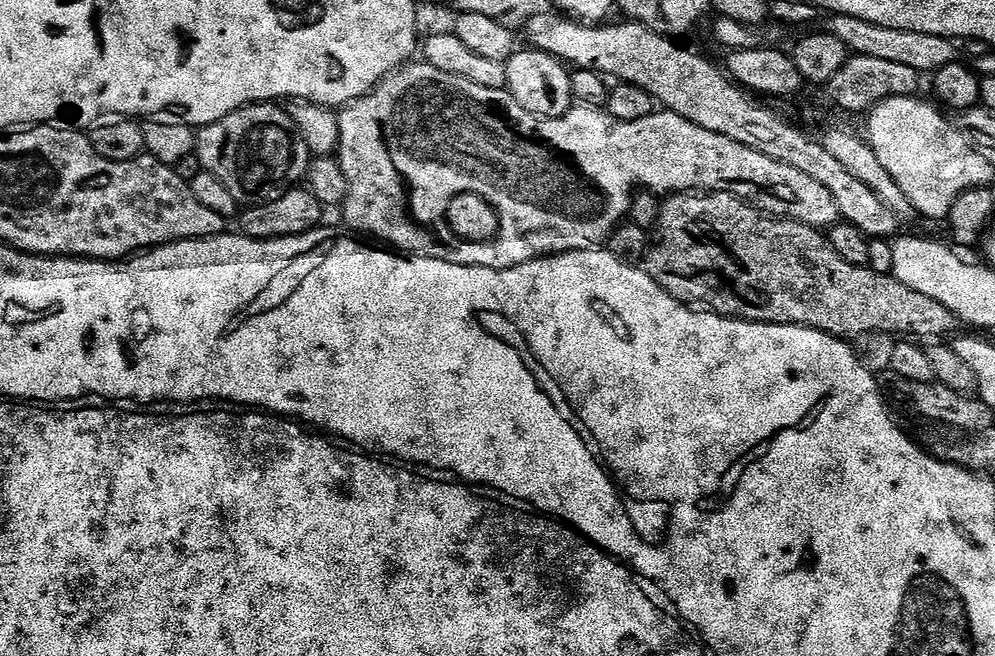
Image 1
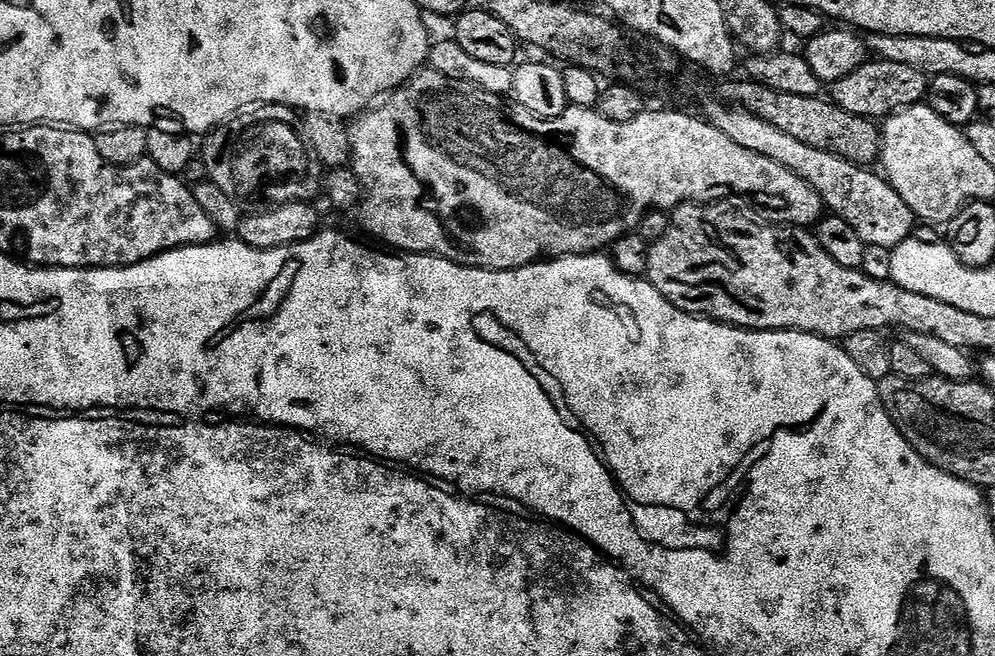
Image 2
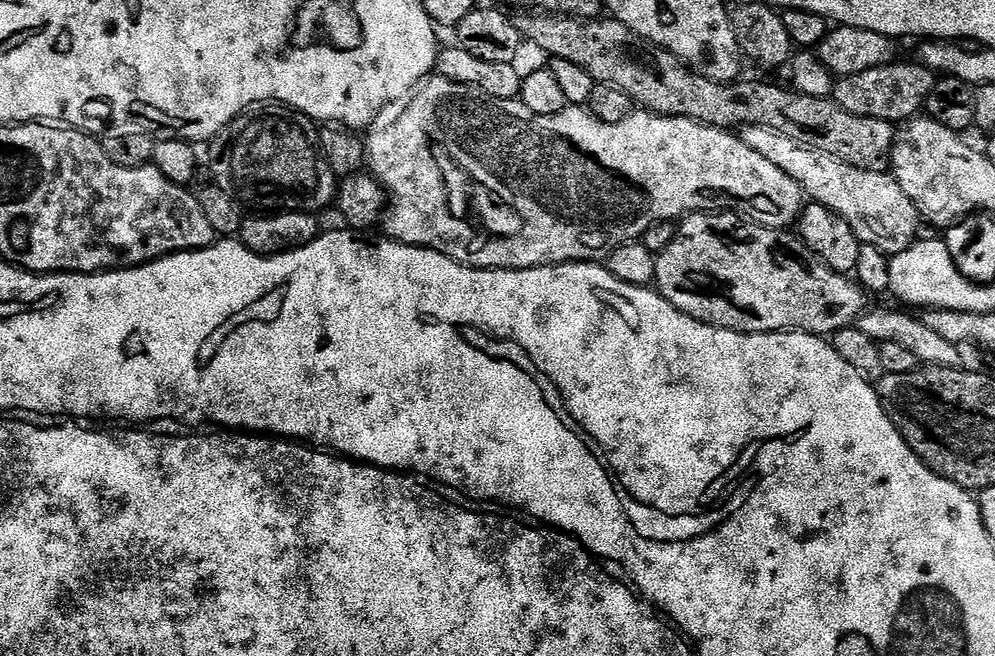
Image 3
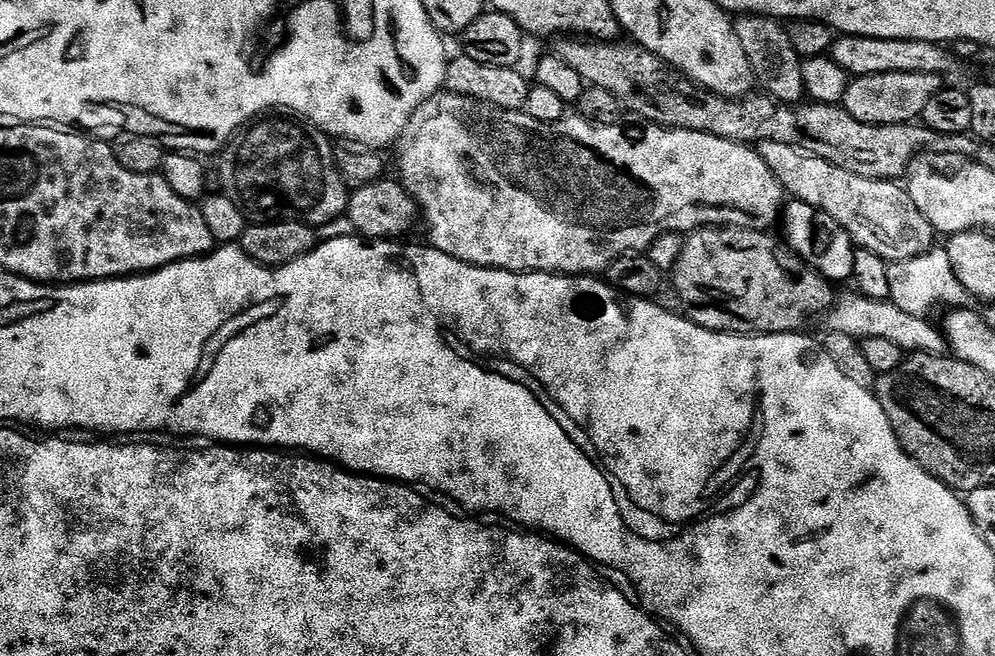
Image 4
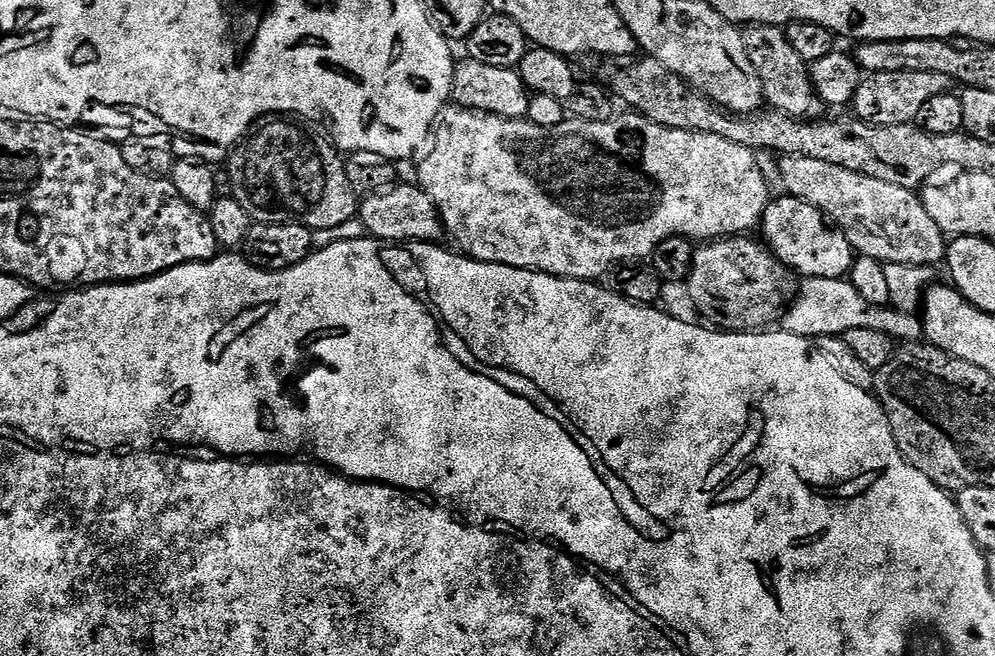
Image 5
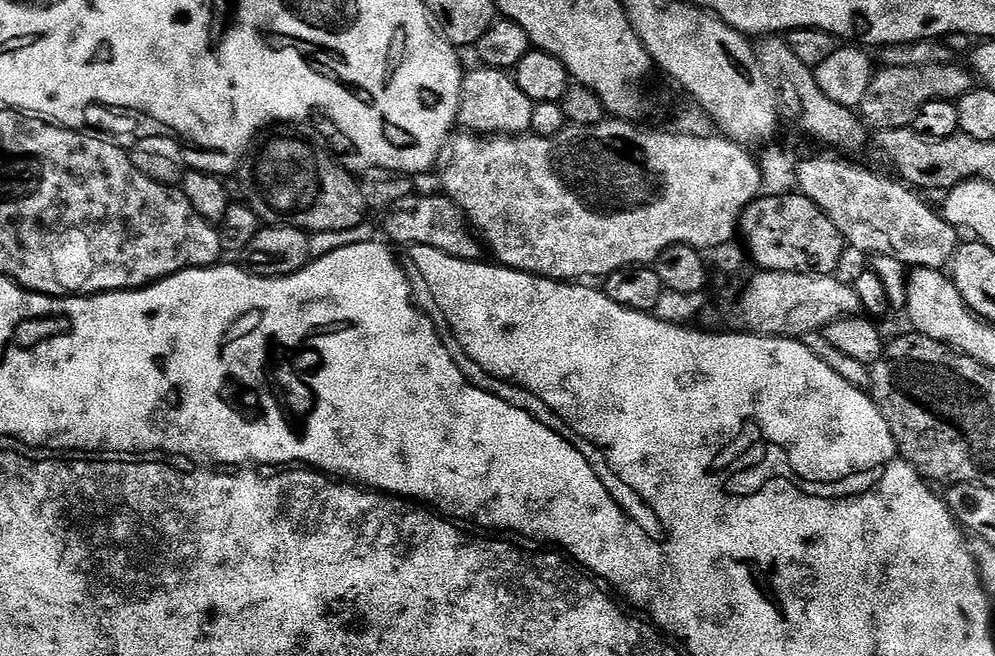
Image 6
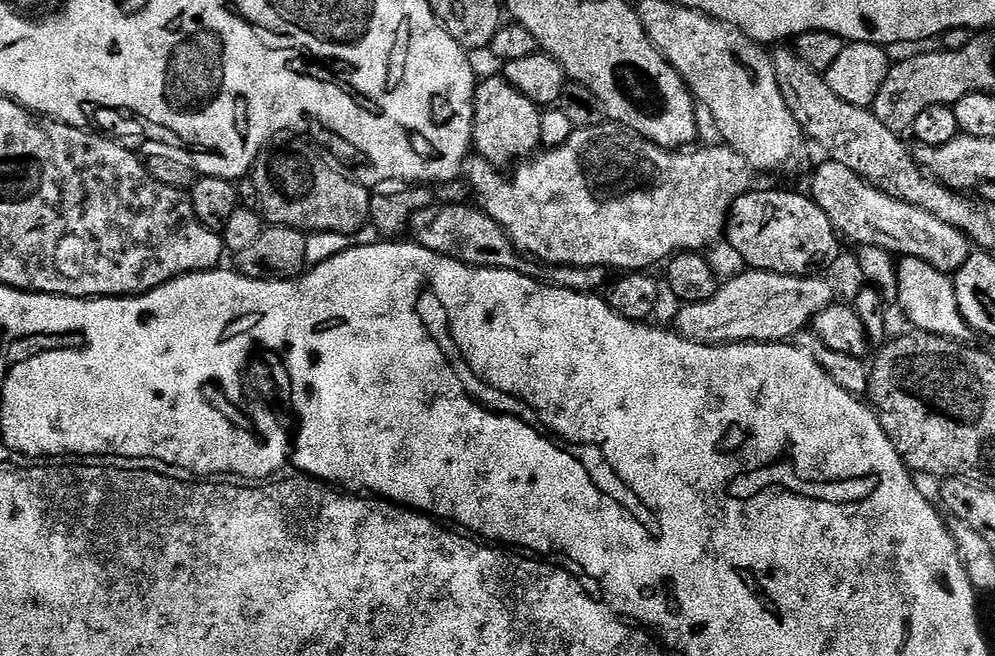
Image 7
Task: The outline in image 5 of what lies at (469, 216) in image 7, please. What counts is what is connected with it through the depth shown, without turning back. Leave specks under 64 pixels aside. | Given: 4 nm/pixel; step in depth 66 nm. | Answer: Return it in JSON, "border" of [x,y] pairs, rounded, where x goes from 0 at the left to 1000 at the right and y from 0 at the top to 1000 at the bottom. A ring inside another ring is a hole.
{"border":[[[398,277],[385,291],[365,300],[360,311],[360,331],[367,341],[367,351],[373,364],[391,372],[438,369],[448,354],[446,340],[442,335],[442,323],[435,314],[432,296],[428,296],[418,277]]]}

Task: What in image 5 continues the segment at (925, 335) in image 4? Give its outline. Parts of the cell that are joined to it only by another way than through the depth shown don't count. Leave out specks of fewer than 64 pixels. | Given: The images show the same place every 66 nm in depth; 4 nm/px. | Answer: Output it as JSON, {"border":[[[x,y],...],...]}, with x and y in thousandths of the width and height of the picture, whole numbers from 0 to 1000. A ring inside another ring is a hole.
{"border":[[[852,424],[843,427],[809,425],[798,456],[788,473],[787,505],[799,512],[823,515],[848,514],[854,503],[883,503],[902,521],[921,521],[929,512],[929,489],[922,477],[908,476],[893,465],[878,466],[870,460]]]}

